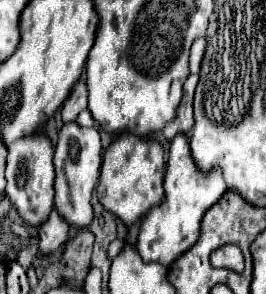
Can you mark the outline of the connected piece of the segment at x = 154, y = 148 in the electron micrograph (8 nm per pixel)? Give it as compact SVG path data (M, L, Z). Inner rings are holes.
M122 133L104 153L96 193L106 211L120 217L126 225L132 225L140 217L144 217L150 211L150 207L160 205L164 201L162 179L164 179L162 145L154 139L140 139L132 137L130 133Z

